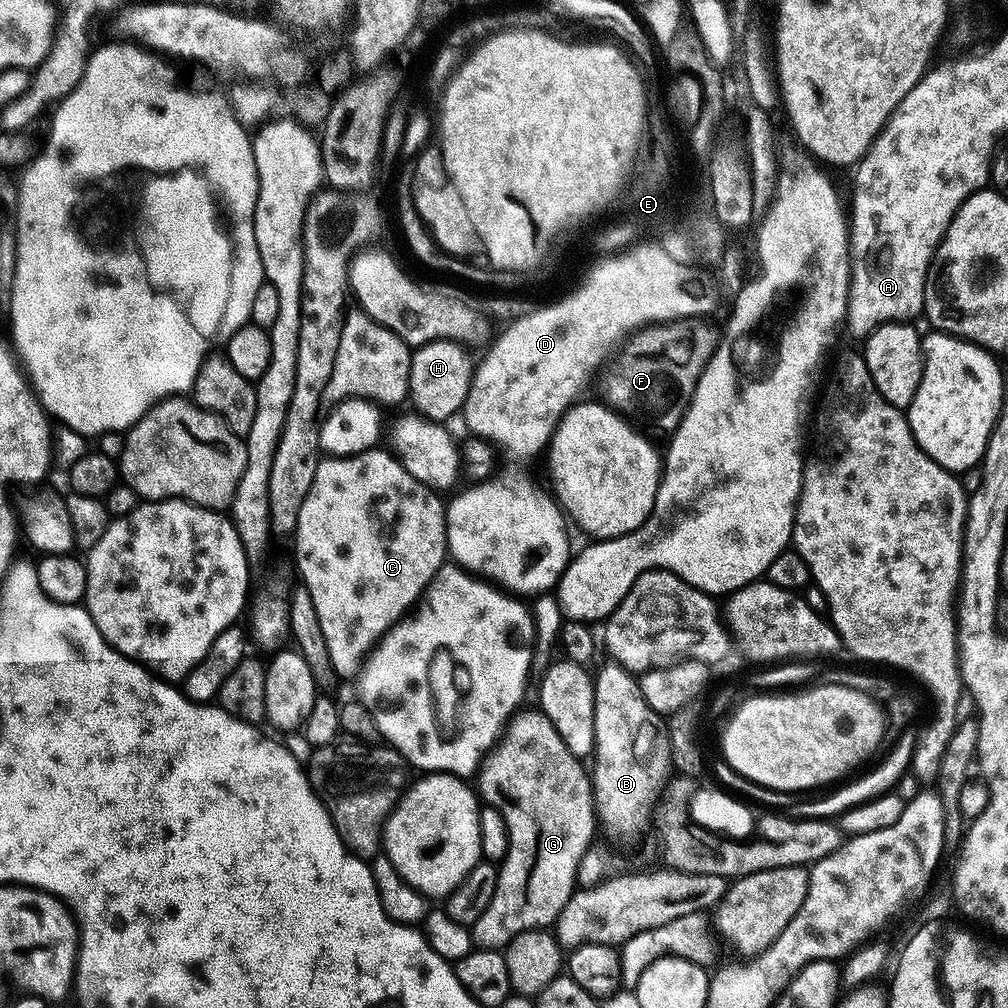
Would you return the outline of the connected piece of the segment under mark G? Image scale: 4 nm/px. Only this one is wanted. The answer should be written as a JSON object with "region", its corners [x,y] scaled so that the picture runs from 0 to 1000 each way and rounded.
{"region":[[[516,704],[509,709],[504,715],[497,731],[488,739],[487,746],[476,756],[474,763],[474,775],[476,774],[476,782],[474,781],[474,790],[483,801],[494,804],[494,808],[498,808],[498,812],[504,820],[504,845],[501,847],[498,856],[494,861],[494,879],[490,883],[490,891],[486,891],[486,899],[482,899],[482,904],[478,906],[478,911],[474,911],[474,915],[466,918],[468,926],[468,936],[472,940],[491,940],[500,942],[504,936],[519,924],[530,924],[532,922],[543,922],[545,919],[551,918],[554,907],[558,903],[558,899],[562,899],[562,895],[567,890],[573,878],[571,868],[573,867],[574,856],[577,855],[578,849],[588,840],[587,828],[592,828],[593,814],[591,813],[591,798],[587,795],[587,772],[582,761],[577,759],[576,751],[565,748],[565,744],[562,740],[562,736],[558,736],[558,732],[554,728],[554,724],[550,724],[550,720],[546,716],[546,712],[542,712],[542,708],[535,704],[529,706],[520,706]]]}

